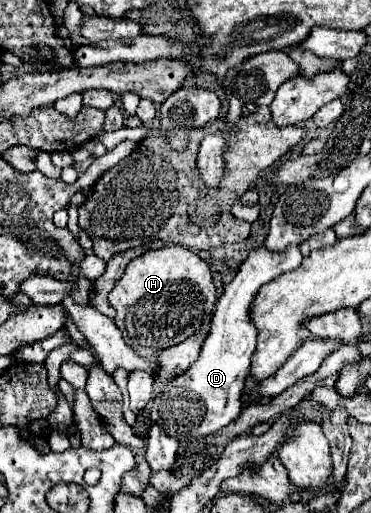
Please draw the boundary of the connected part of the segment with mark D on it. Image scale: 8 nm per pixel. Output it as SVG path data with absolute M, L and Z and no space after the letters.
M256 248L250 252L250 256L242 262L240 270L236 272L236 276L232 278L230 284L226 284L224 294L220 296L220 300L216 302L214 308L214 316L212 316L212 328L208 338L202 344L202 352L198 356L198 360L180 376L176 376L174 380L166 382L166 386L162 388L162 392L154 398L154 406L152 406L152 422L160 426L160 430L168 432L170 426L166 424L200 424L200 436L208 436L218 432L220 428L224 428L226 424L230 424L232 420L236 420L240 416L242 410L242 394L244 394L244 380L248 378L248 370L250 370L250 358L256 350L256 328L250 322L250 300L252 296L258 292L258 288L274 278L278 278L284 272L296 270L302 264L304 256L300 252L300 248L288 248L286 252L282 252L282 256L274 254L274 252L266 252L266 248Z

